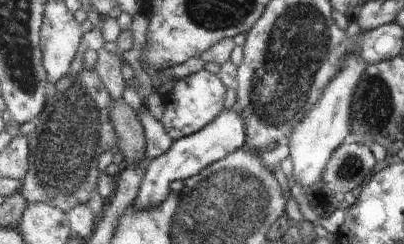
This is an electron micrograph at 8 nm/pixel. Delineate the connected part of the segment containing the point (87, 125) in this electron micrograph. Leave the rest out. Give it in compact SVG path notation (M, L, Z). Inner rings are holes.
M83 67L78 74L65 73L54 85L55 94L46 99L38 117L27 122L35 124L36 128L25 136L28 140L29 168L19 190L28 203L47 203L66 213L79 204L86 205L91 194L97 191L99 156L115 144L115 130L110 119L113 98L106 92L98 72L87 67Z

